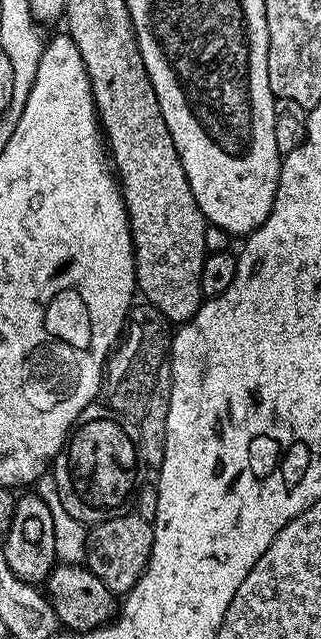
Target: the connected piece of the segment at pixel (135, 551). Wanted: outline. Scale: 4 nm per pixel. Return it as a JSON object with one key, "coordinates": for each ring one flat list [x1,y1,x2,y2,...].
{"coordinates":[[135,512,121,513,106,522,95,524,88,532,85,566,112,594,123,597,137,583,153,549,153,527,151,520,141,517]]}

